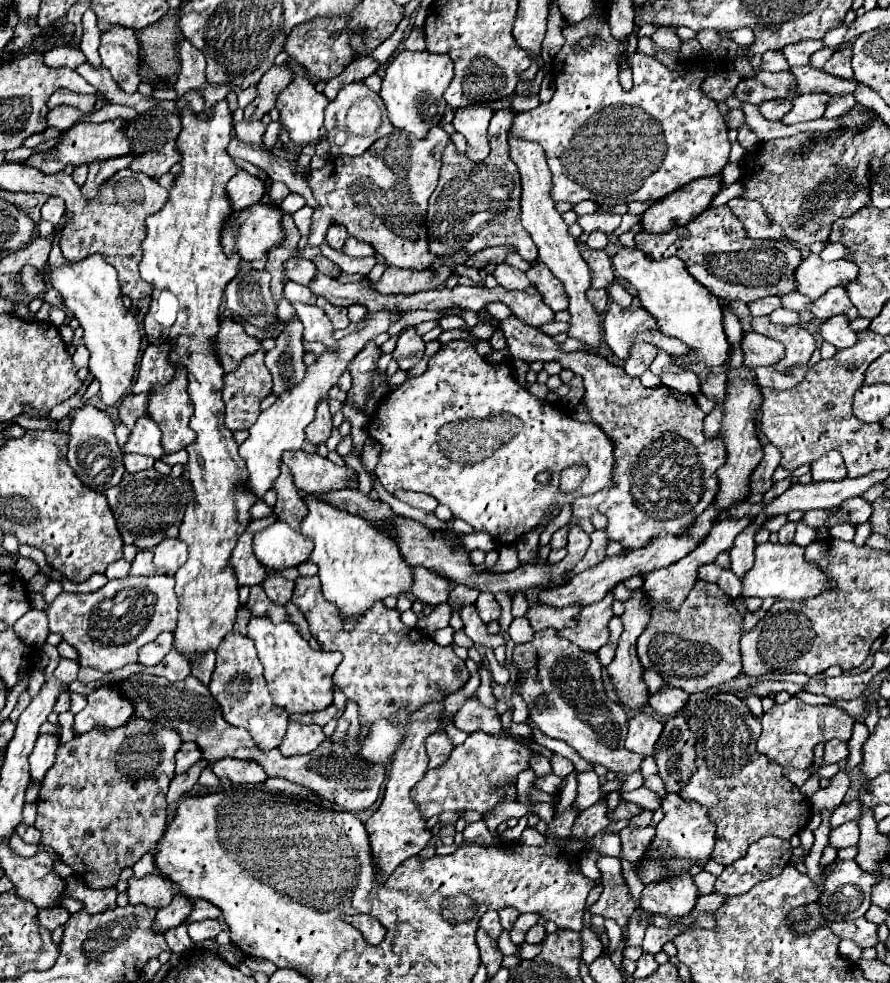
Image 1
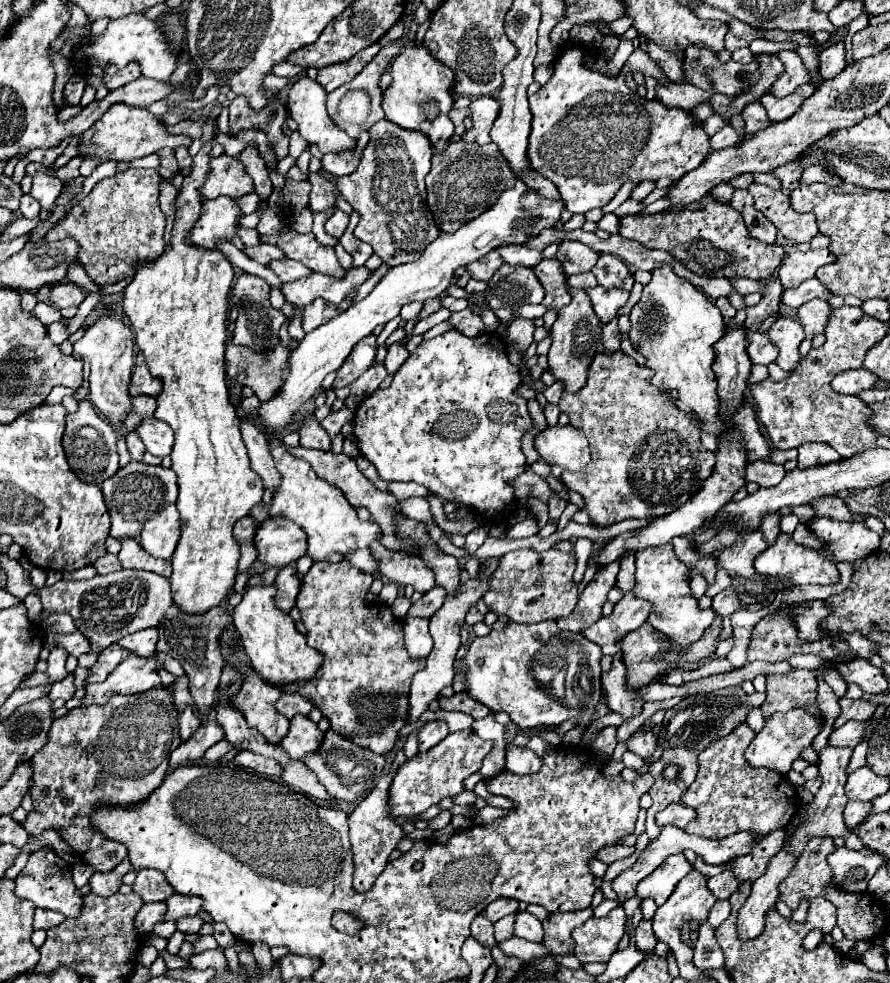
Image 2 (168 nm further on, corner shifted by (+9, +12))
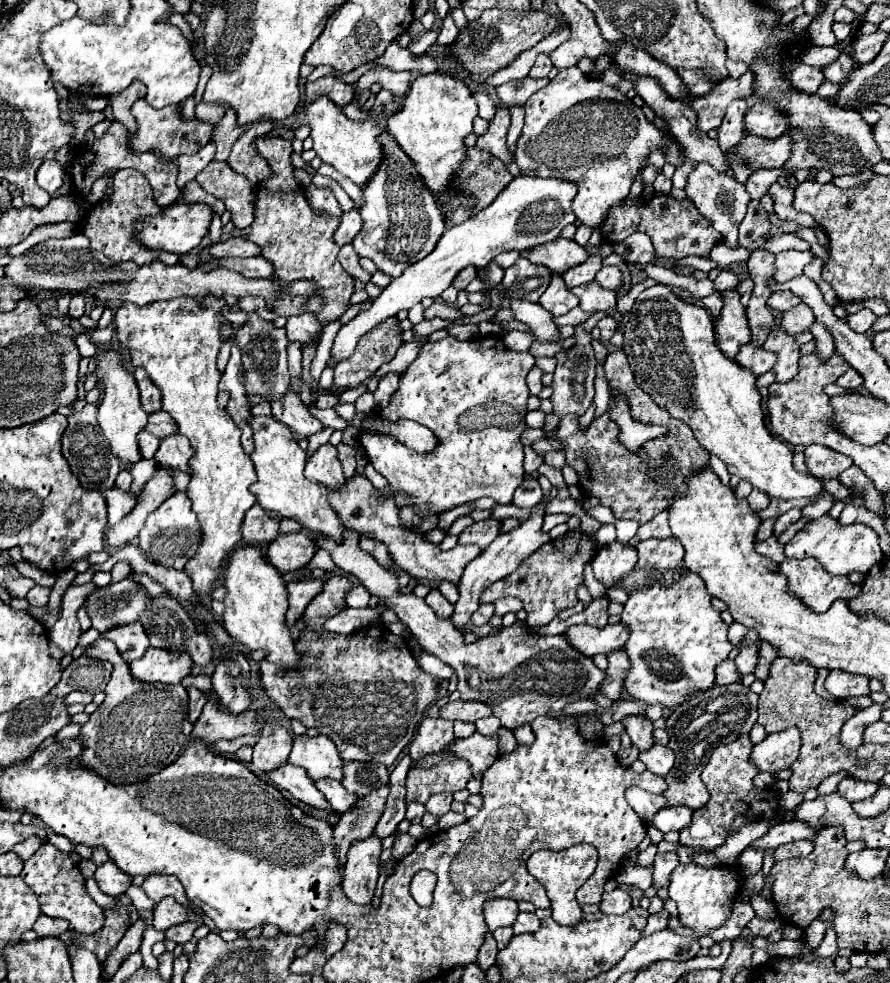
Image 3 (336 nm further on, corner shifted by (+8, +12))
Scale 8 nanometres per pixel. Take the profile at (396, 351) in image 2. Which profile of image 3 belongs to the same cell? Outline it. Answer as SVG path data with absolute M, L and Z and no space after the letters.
M388 372L388 374L384 374L384 376L380 378L378 388L376 388L376 392L374 392L376 410L380 410L380 408L384 408L384 406L388 404L390 396L392 396L392 392L394 392L396 388L398 388L398 374Z

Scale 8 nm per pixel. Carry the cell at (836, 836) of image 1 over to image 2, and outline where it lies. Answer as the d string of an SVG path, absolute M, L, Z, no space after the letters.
M849 800L849 802L847 802L847 806L845 806L845 812L843 812L847 828L855 828L857 824L861 824L861 822L869 816L871 808L873 808L873 804L871 804L871 802Z

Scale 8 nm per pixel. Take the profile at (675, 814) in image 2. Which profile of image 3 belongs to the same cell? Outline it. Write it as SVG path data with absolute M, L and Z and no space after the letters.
M672 806L672 808L662 808L654 814L652 824L660 830L660 832L670 832L670 830L682 830L690 824L692 818L692 810L684 808L684 806Z

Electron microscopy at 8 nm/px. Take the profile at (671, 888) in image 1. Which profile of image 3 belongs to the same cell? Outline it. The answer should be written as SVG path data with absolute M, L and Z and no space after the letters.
M666 852L656 856L654 860L654 888L668 888L670 884L670 874L678 866L678 854L676 852Z

